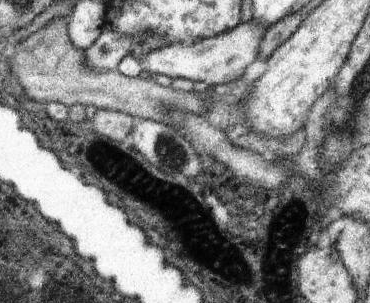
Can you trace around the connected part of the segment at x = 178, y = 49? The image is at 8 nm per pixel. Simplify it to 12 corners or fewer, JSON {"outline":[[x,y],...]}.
{"outline":[[257,20],[135,60],[148,74],[206,82],[237,80],[266,32]]}

